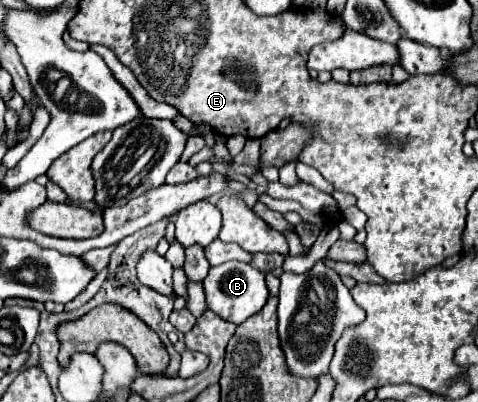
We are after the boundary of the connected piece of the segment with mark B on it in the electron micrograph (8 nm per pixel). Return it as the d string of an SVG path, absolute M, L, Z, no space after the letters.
M224 262L216 268L210 268L204 280L204 290L206 290L208 308L232 324L242 324L244 320L260 312L270 296L266 288L264 272L252 268L250 264L242 264L242 262Z

